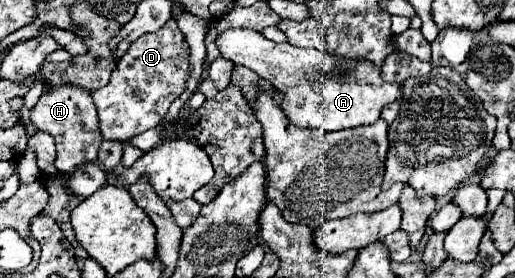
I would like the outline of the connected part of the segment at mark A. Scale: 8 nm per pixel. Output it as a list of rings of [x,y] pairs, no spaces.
[[[228,29],[218,37],[216,45],[224,59],[252,69],[258,77],[268,79],[284,93],[282,111],[288,121],[298,127],[338,131],[376,123],[382,107],[392,103],[400,91],[396,83],[386,83],[380,67],[370,65],[370,61],[358,61],[350,71],[336,71],[340,61],[336,55],[326,55],[318,49],[292,47],[290,43],[274,43],[252,29]]]

